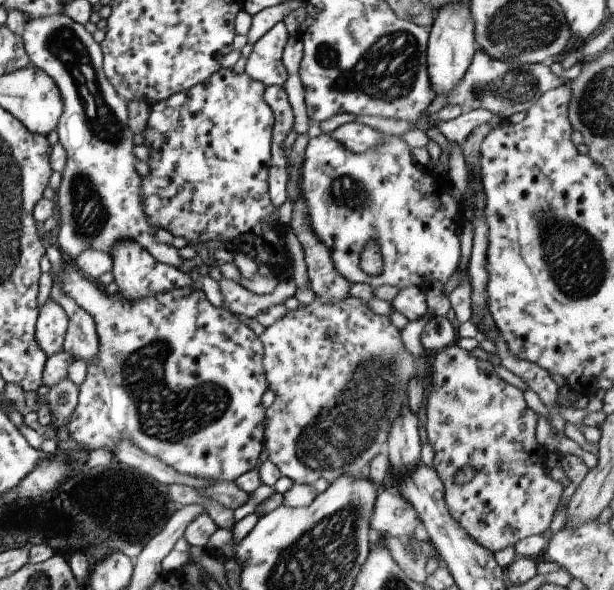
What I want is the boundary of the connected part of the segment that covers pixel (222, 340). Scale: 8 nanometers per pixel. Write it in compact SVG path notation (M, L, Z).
M54 244L47 245L44 249L44 254L51 263L49 274L53 279L59 281L59 289L65 291L65 295L69 299L73 299L81 309L91 315L97 334L97 353L91 359L91 363L87 363L85 378L77 387L75 409L69 415L66 425L68 437L73 439L78 446L81 445L87 453L100 447L106 447L113 459L115 459L113 457L115 443L119 439L125 439L125 441L131 441L133 445L137 445L145 455L158 459L167 467L175 469L177 473L203 479L203 481L233 482L242 473L255 469L262 447L264 428L264 408L260 399L267 390L267 379L265 379L265 371L263 371L263 345L261 345L259 337L243 322L239 322L235 314L225 308L215 307L210 301L207 301L201 290L189 286L171 289L165 293L153 293L139 301L127 301L117 291L107 294L95 280L83 276L73 264L71 267L63 267L62 253L54 246Z

